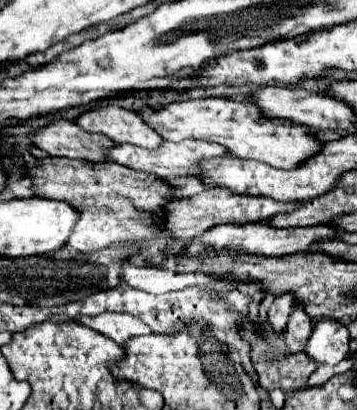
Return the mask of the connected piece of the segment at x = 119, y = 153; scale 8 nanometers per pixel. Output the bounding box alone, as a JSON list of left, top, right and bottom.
[107,140,225,178]

